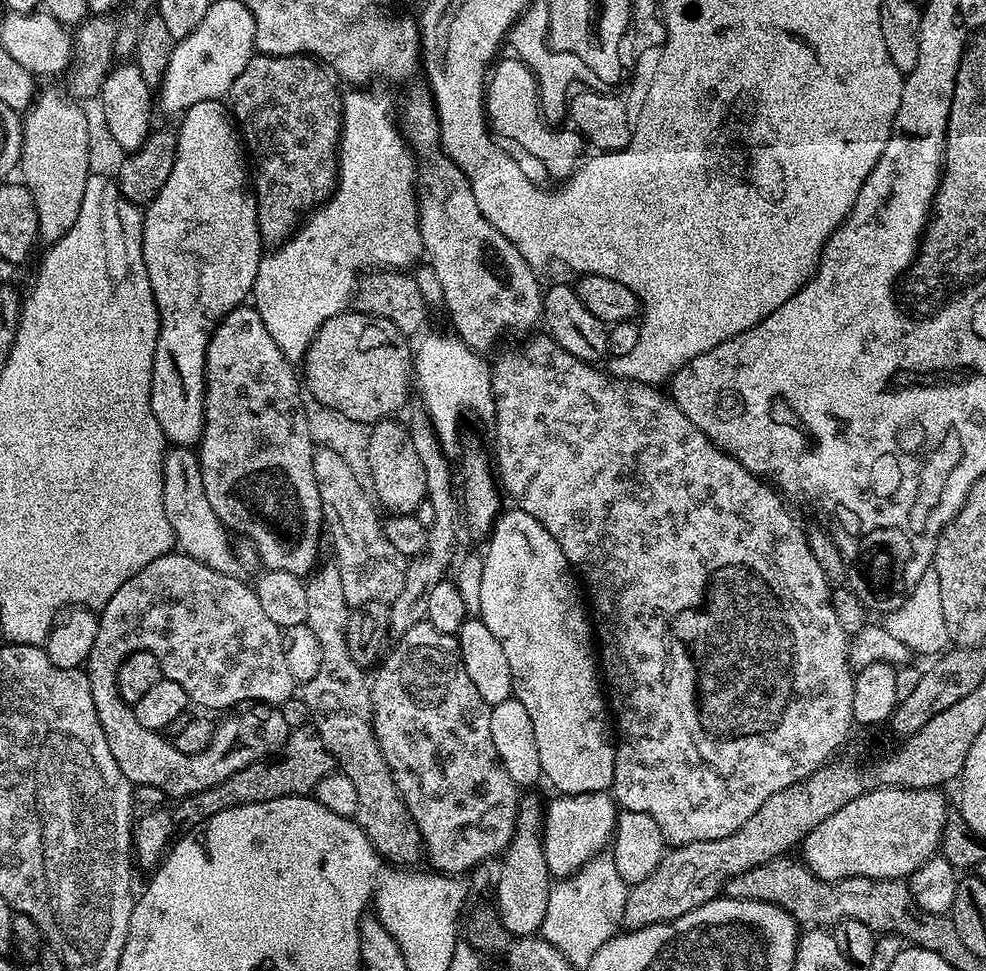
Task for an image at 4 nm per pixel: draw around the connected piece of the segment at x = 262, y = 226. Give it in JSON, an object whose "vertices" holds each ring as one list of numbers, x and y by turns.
{"vertices":[[256,54,246,70,234,78,230,111,242,129,254,169,258,230,265,245,279,246,291,238,305,217,336,190,344,106,341,89,336,89,335,83,310,56]]}

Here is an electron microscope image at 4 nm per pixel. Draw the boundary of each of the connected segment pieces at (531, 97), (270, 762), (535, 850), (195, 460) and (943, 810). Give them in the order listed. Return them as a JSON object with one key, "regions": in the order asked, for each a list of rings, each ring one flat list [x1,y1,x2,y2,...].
{"regions":[[[504,64,500,72,496,72,496,84,492,84,492,120,496,120,496,128,504,132,504,136,512,136,512,140,520,140,524,148,532,148,552,172,556,172,556,182,564,177,564,172,572,168,572,160,576,160,576,152,580,152,580,144,576,144,576,136,552,136,544,124,540,124,540,116,536,116,536,92,532,92,532,76,520,68,520,64]],[[311,726,293,728,279,752,238,770,238,774,230,774,230,778,226,778,226,782,218,782,218,786,210,786,206,790,198,790,183,797,177,803,180,805,174,808,177,829,187,830,198,826,206,818,222,814,222,810,230,810,234,806,315,793,318,782,322,782,322,778,326,778,333,771,332,755,328,753,328,747,322,742,316,729]],[[523,799,517,807,515,834,502,854,504,862,500,868,494,901,501,924,513,937,535,935,545,920,552,877,546,866,542,831,543,807,534,800]],[[188,446,171,447,163,462,163,506,170,520,172,532,177,538,179,549,208,568,220,574,239,577,244,570,239,553,228,538,229,531,221,522,210,502,202,483,199,455]],[[876,786,873,789,873,792,868,792,868,790,861,791,858,798,846,802,846,806,842,806,842,810,834,810,834,814,830,814,830,818,826,818,826,822,822,822,805,836,802,845,802,851,804,851,802,859,806,867,818,878,833,881,861,876,862,878,874,878,875,880,904,880,911,876,914,870,918,870,918,866,922,866,930,857,937,855,941,851,944,829,950,824,950,818,948,818,948,800,943,796,943,791,940,788,890,788]]]}

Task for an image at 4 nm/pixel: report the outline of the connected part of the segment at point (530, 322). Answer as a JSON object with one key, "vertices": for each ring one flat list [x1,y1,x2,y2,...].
{"vertices":[[427,87,416,88,405,98,404,109,398,112,398,127,420,159,416,207,422,246,426,264,434,268,442,285,444,308,452,319,451,331,465,346,481,354,488,354,507,332,531,333,544,314,541,277,518,254,510,238,486,222,466,174,444,155,440,147,440,119]]}

